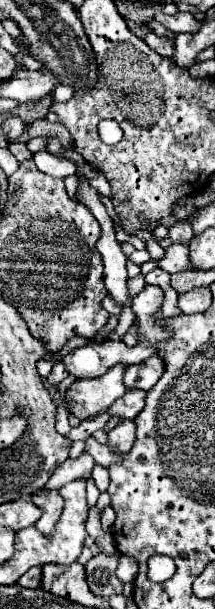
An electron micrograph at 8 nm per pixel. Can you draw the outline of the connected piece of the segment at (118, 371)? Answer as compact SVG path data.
M115 365L103 377L77 379L65 391L65 409L81 421L109 409L113 401L127 393L127 387L123 385L123 371L125 365Z

